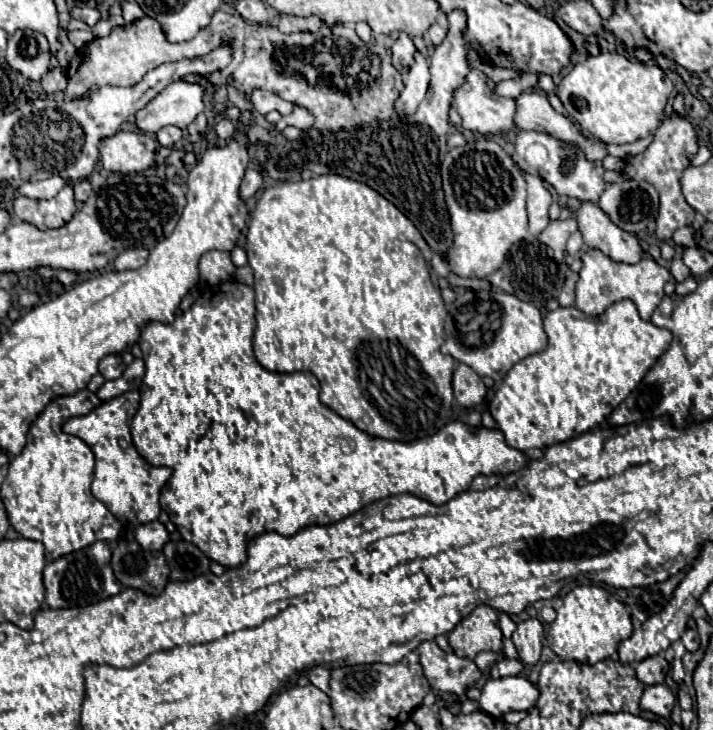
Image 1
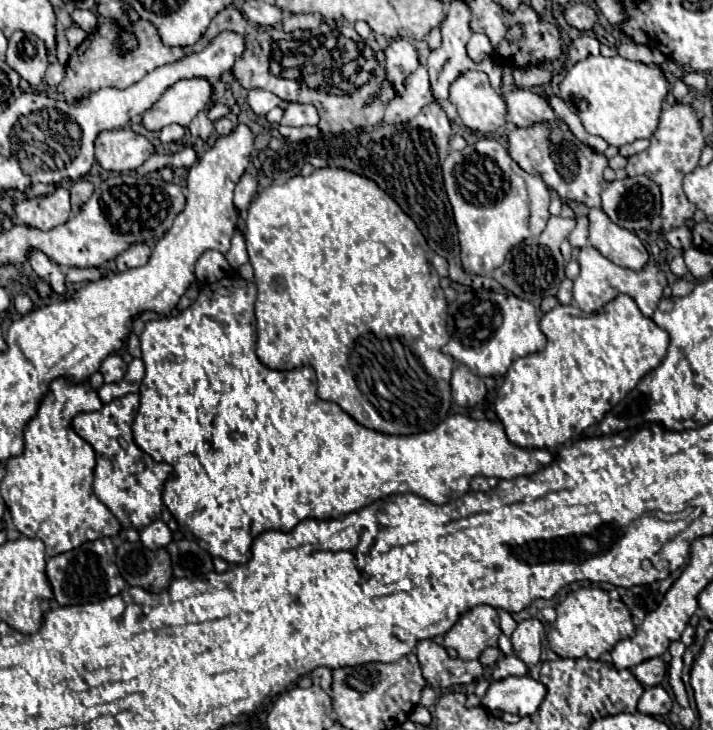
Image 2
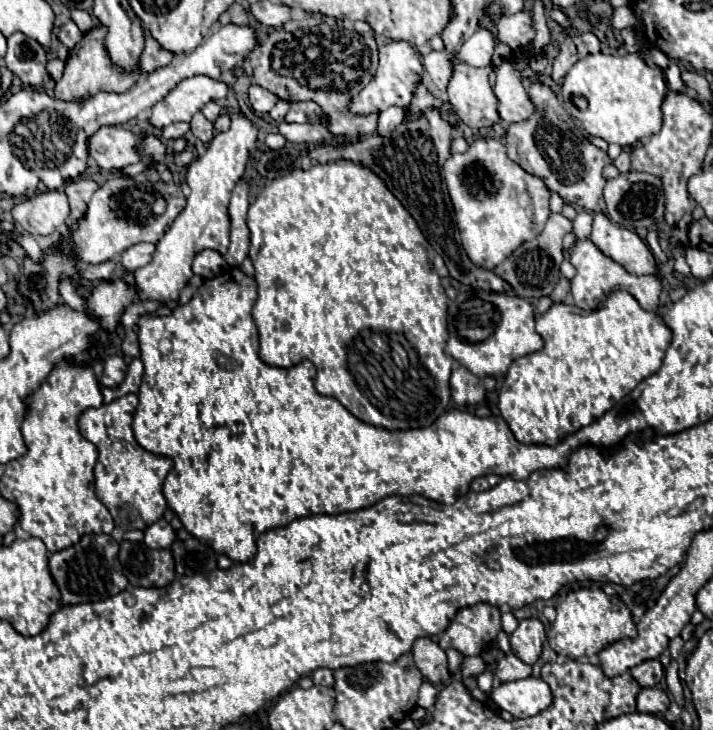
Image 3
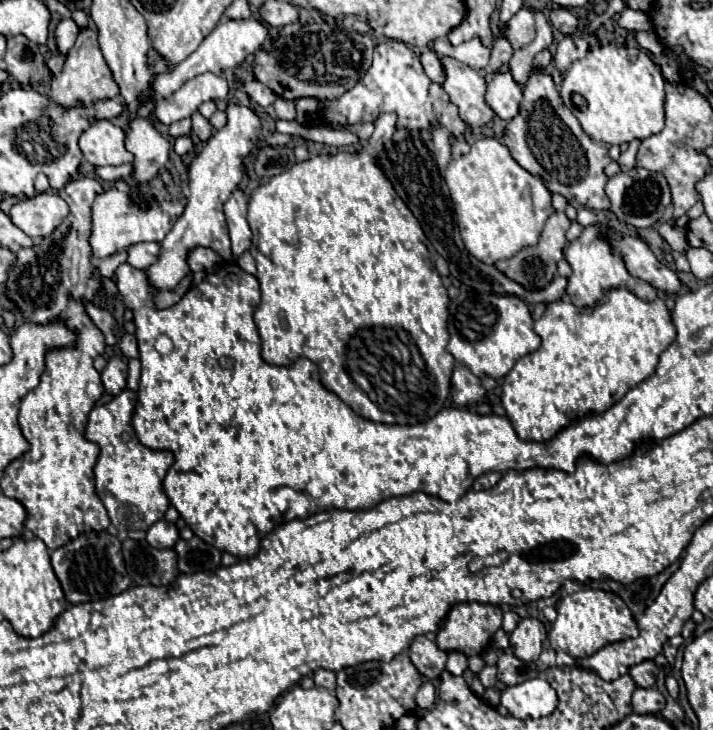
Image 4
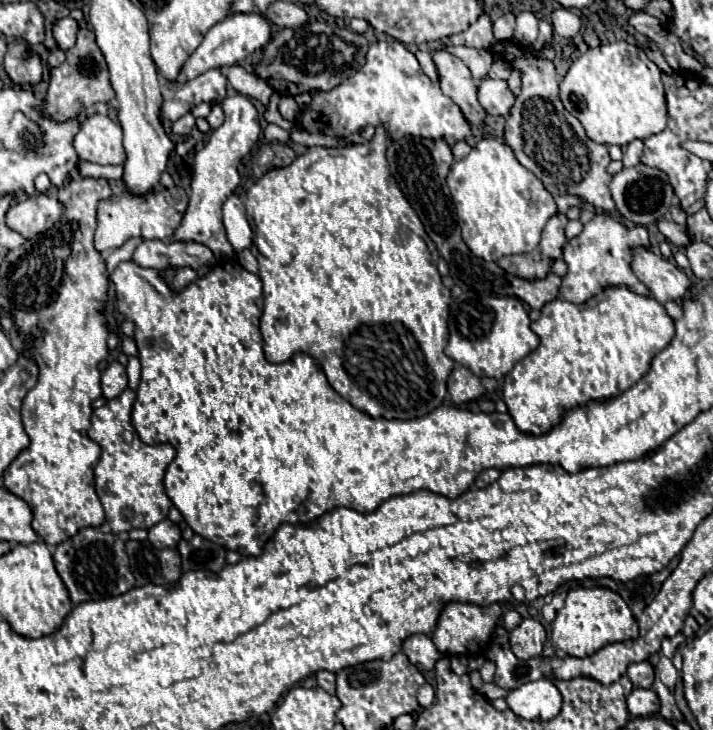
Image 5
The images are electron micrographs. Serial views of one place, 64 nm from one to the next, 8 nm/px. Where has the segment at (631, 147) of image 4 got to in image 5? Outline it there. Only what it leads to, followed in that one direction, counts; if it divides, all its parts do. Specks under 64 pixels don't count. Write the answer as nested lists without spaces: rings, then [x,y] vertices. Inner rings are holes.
[[[634,140],[634,142],[630,142],[630,144],[624,148],[624,158],[622,158],[622,162],[624,162],[624,166],[626,166],[626,168],[636,166],[636,164],[640,162],[642,148],[644,148],[642,140]]]

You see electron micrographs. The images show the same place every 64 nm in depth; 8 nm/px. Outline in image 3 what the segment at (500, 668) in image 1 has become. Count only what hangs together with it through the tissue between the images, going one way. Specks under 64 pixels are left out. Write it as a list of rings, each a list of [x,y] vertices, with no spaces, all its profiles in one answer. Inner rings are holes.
[[[506,654],[504,658],[500,658],[500,662],[496,666],[496,676],[500,678],[500,682],[522,680],[522,678],[528,678],[530,674],[532,674],[532,666],[524,664],[514,654]]]

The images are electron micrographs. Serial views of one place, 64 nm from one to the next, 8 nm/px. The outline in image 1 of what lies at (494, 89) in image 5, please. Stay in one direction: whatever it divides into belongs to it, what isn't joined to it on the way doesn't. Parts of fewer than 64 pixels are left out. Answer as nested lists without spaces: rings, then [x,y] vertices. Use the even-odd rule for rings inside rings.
[[[522,92],[516,102],[516,114],[514,122],[522,130],[538,130],[538,132],[548,132],[550,136],[556,136],[562,142],[572,142],[580,148],[584,148],[588,160],[602,160],[604,158],[604,144],[592,138],[586,138],[578,128],[558,114],[546,96],[538,92]]]

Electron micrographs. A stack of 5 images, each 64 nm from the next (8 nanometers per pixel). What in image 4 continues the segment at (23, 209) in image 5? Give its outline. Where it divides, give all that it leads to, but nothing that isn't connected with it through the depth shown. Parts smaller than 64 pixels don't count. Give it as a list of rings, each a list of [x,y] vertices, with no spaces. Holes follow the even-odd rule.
[[[42,192],[12,206],[10,220],[26,236],[48,236],[68,216],[68,204],[56,192]]]

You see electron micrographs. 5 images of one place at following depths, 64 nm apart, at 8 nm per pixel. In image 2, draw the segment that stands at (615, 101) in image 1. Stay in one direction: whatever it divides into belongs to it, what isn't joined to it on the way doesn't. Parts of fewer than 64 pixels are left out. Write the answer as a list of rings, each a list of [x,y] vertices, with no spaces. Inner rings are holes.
[[[588,56],[576,62],[560,82],[560,98],[582,120],[586,132],[614,146],[624,146],[654,134],[668,90],[670,84],[658,66],[626,60],[622,56]]]

